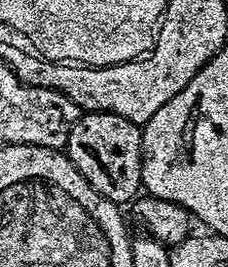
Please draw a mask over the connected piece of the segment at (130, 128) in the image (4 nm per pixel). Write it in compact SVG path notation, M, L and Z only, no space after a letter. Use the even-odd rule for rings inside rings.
M85 112L78 115L69 131L67 155L90 186L112 204L125 206L137 191L142 191L141 128L119 114Z

